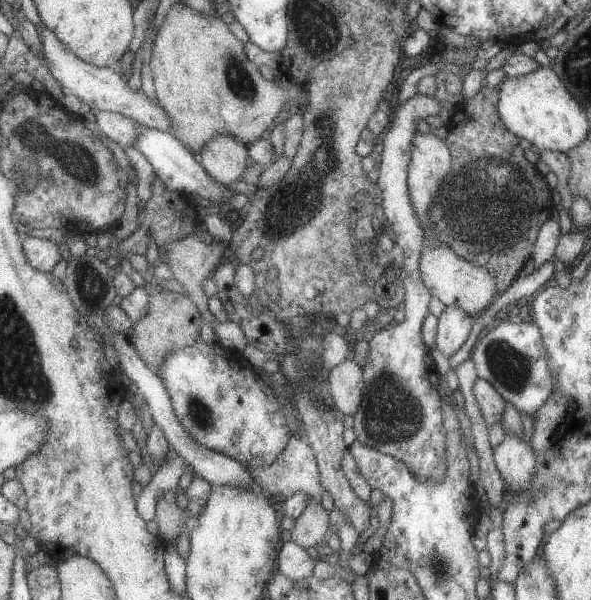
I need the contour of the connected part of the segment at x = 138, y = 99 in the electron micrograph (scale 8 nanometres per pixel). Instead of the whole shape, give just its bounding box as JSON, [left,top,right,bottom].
[37,24,173,132]

